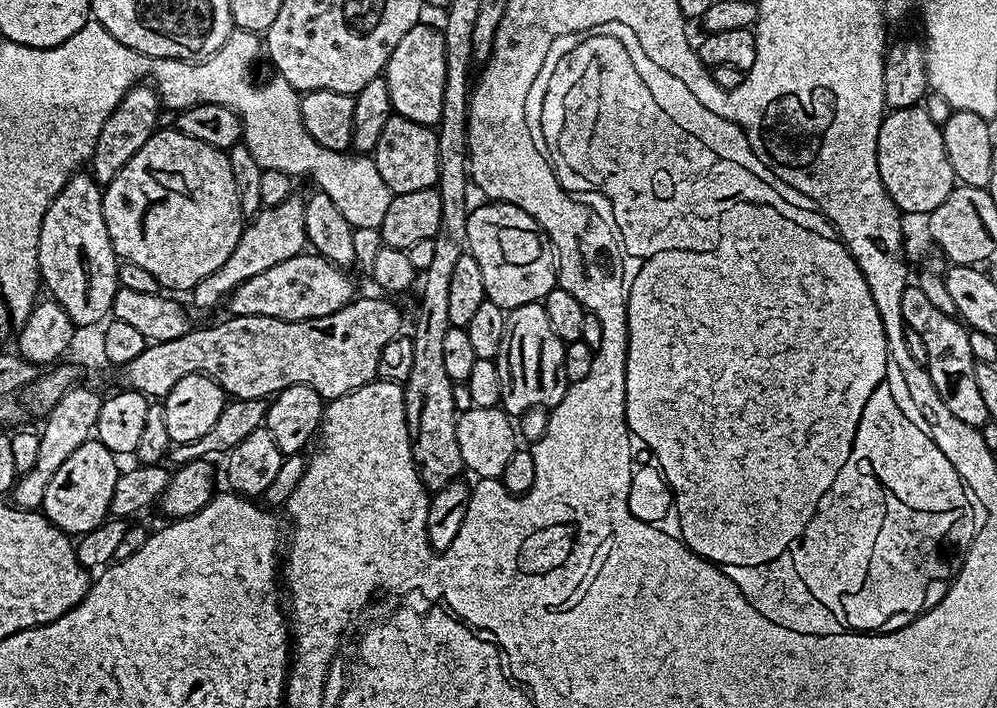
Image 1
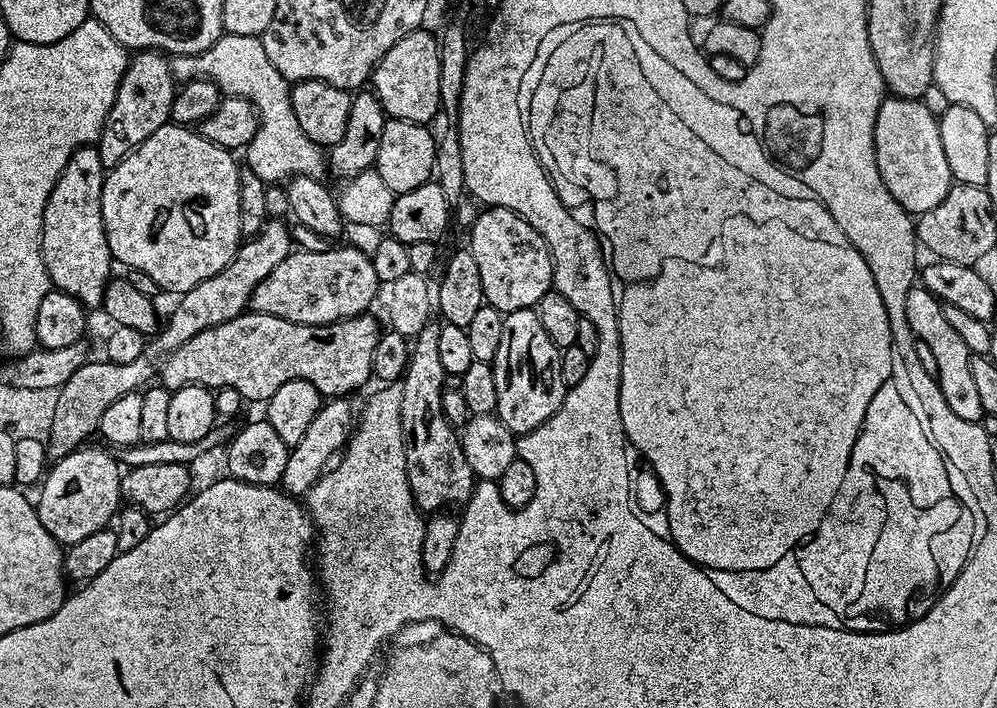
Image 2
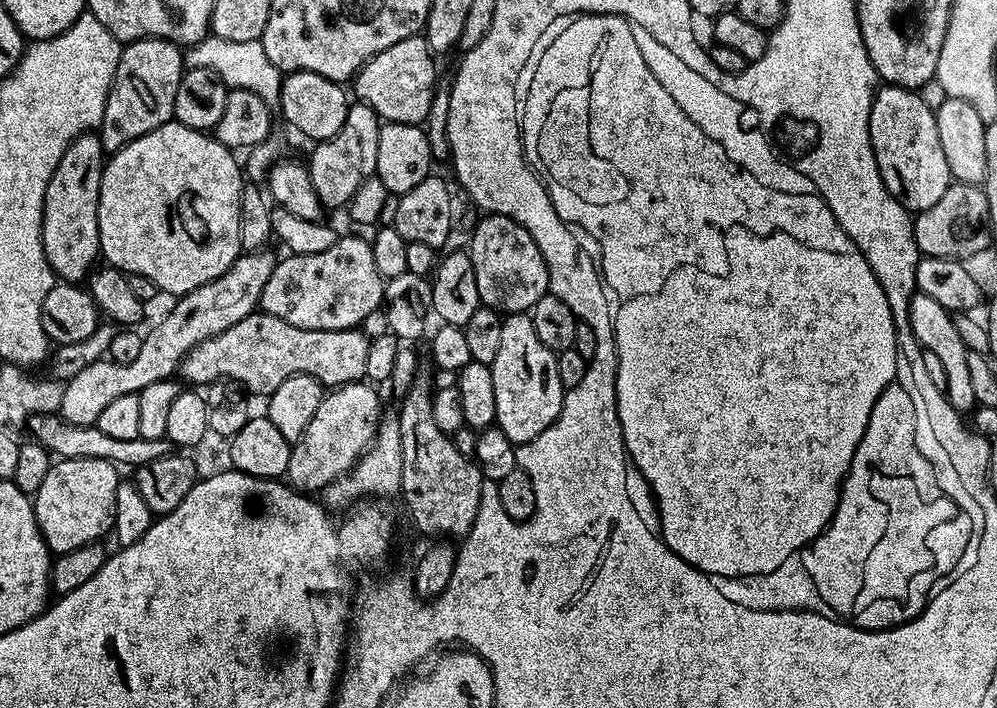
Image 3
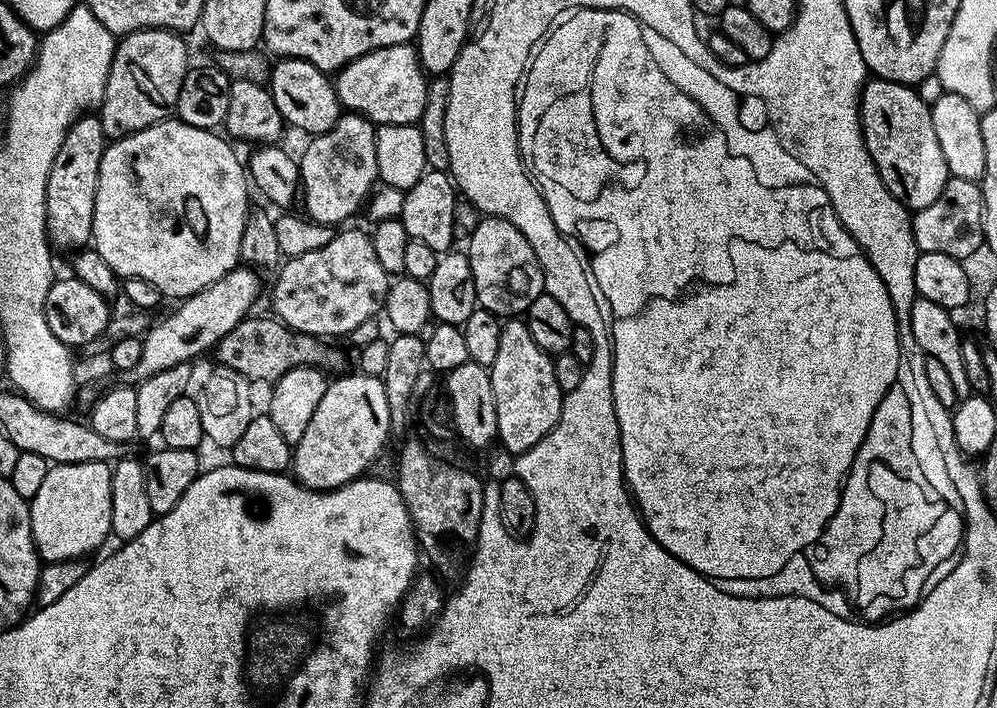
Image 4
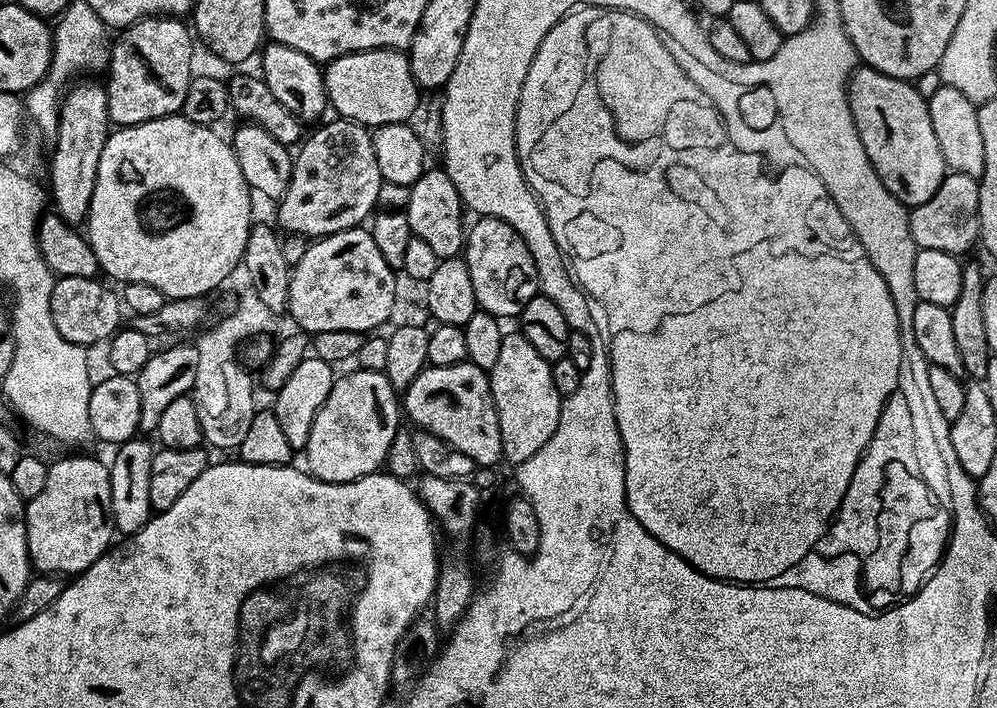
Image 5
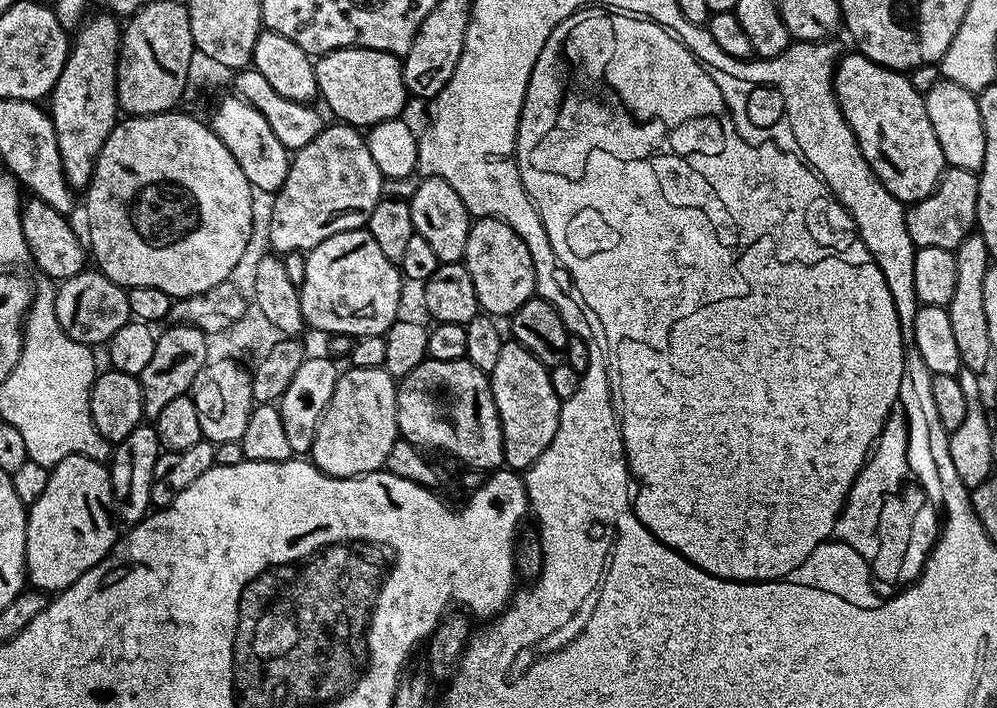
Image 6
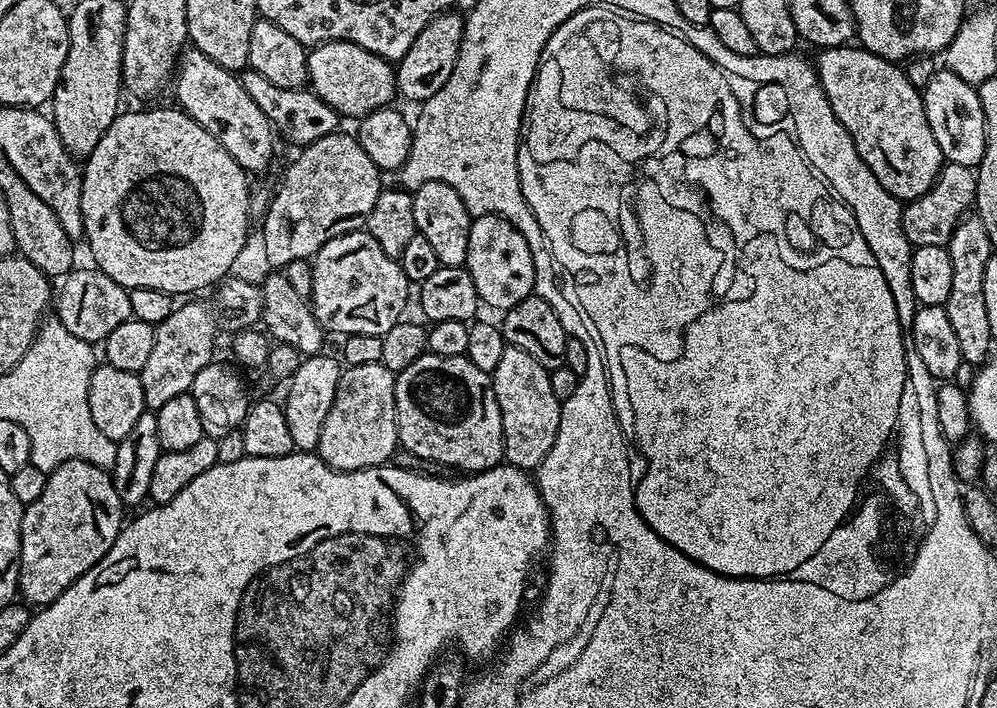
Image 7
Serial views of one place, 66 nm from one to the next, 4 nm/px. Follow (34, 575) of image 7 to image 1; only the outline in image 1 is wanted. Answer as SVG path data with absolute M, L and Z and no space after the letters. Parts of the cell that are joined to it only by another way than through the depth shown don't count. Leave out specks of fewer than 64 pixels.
M89 438L50 478L50 486L46 486L46 498L42 505L44 517L55 526L76 538L81 534L94 530L109 519L112 507L110 498L114 498L114 482L118 482L122 468L116 465L117 453L112 452L102 442Z

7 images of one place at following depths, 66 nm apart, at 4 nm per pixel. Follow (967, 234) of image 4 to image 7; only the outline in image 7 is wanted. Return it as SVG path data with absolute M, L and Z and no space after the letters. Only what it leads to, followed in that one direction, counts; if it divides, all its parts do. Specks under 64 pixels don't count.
M945 163L926 194L903 205L902 230L913 249L924 246L947 246L958 222L969 215L976 202L976 173L966 166Z

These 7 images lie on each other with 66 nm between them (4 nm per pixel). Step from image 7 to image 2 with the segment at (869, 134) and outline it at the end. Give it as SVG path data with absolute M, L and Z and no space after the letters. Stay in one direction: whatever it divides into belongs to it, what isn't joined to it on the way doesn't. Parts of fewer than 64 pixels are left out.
M889 95L880 103L874 122L874 150L886 190L910 214L934 210L954 183L942 150L939 119L926 110L923 99L907 100Z

